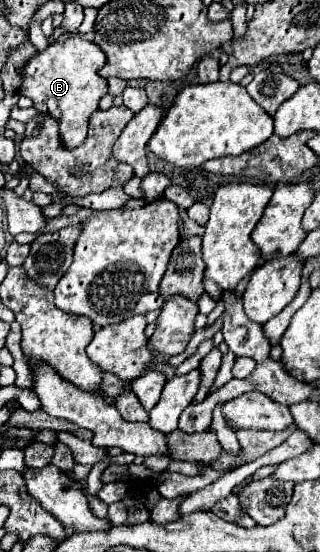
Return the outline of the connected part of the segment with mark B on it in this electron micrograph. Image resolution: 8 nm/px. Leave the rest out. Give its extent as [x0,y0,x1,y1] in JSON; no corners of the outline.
[19,35,107,149]

